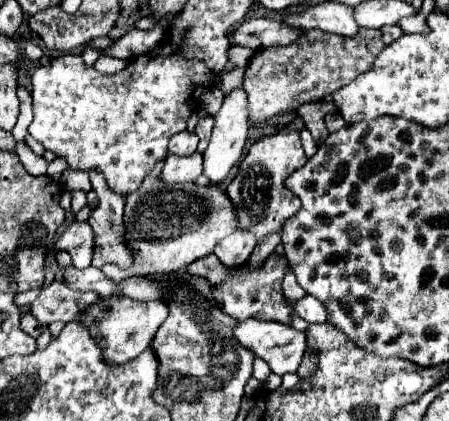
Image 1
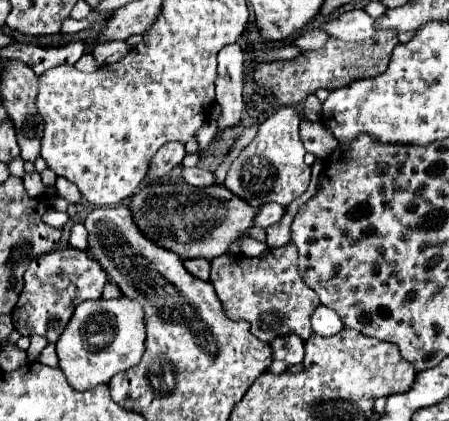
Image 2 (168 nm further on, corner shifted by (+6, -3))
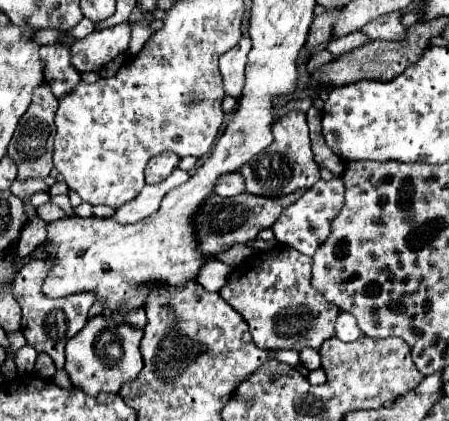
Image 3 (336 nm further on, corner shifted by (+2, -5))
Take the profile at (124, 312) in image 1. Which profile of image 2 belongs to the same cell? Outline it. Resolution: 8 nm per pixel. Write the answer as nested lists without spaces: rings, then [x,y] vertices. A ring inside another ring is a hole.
[[[126,297],[112,301],[84,301],[76,307],[70,323],[66,325],[66,331],[56,343],[60,369],[64,371],[68,383],[72,383],[76,389],[106,385],[116,373],[128,371],[140,363],[144,355],[144,339],[144,311],[136,301],[130,301]]]

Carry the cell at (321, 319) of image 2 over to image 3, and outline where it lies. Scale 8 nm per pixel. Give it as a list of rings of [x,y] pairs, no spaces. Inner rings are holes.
[[[340,313],[336,319],[334,333],[340,341],[356,341],[360,337],[360,329],[356,325],[356,319],[348,313]]]

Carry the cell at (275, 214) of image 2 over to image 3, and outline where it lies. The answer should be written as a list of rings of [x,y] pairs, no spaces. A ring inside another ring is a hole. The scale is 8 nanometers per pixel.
[[[320,179],[296,203],[292,203],[290,207],[286,207],[280,213],[280,217],[272,225],[272,231],[274,231],[274,235],[280,243],[290,245],[290,247],[298,249],[304,255],[312,255],[316,251],[316,245],[320,245],[320,241],[324,241],[324,237],[328,237],[330,221],[340,211],[342,201],[344,201],[342,181],[340,179],[330,179],[330,181]]]

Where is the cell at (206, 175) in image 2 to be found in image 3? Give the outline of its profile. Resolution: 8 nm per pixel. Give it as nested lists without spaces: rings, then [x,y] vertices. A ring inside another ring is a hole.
[[[226,173],[220,175],[214,183],[214,193],[220,197],[234,197],[244,193],[244,181],[238,173]]]

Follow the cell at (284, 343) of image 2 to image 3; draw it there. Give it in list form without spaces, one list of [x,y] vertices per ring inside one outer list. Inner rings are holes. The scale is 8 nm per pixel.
[[[304,347],[300,351],[300,361],[306,369],[318,369],[320,367],[320,355],[318,355],[318,351],[314,351],[310,347]]]

